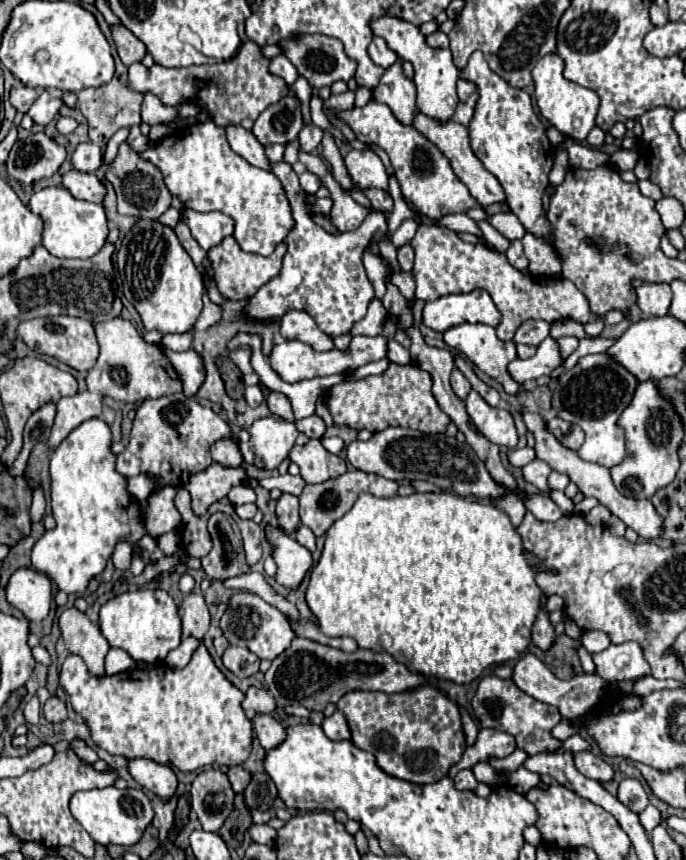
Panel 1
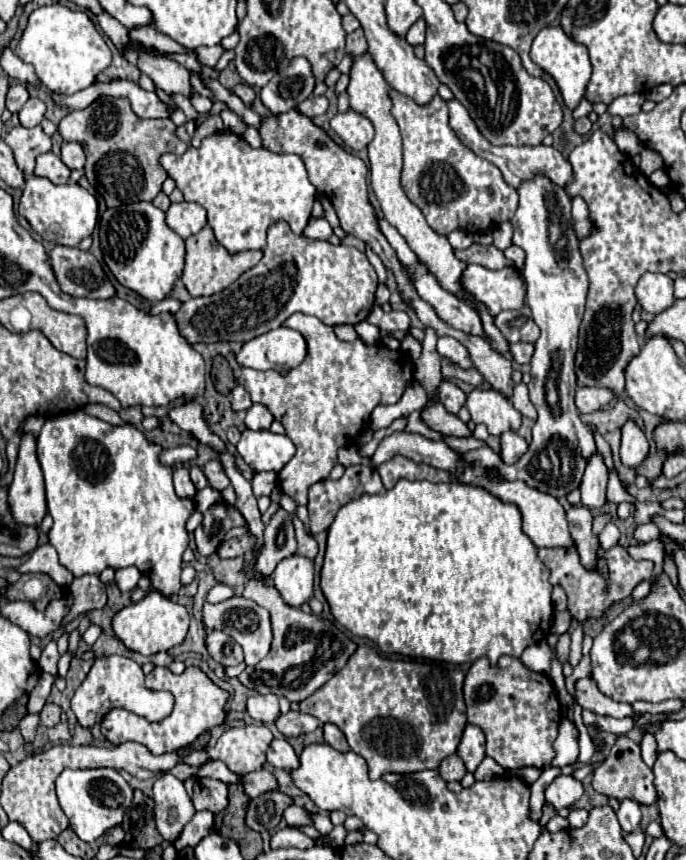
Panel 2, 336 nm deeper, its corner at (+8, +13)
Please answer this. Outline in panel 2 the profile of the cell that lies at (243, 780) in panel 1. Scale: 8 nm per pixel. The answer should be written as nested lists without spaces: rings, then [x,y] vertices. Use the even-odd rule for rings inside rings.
[[[258,770],[258,772],[248,772],[248,774],[238,774],[240,776],[240,784],[244,786],[244,792],[248,796],[260,796],[268,790],[276,790],[278,782],[276,778],[268,772],[268,770]]]

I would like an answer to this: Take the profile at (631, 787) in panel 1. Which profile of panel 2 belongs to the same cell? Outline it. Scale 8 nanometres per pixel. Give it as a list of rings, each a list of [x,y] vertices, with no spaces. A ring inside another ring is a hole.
[[[620,800],[618,822],[624,832],[634,832],[640,826],[640,804],[636,800]]]

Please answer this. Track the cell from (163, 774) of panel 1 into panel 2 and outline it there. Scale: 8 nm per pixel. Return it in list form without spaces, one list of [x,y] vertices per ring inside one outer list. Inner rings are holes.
[[[164,772],[154,782],[154,804],[154,820],[164,840],[176,840],[182,826],[196,812],[184,784],[170,772]]]

